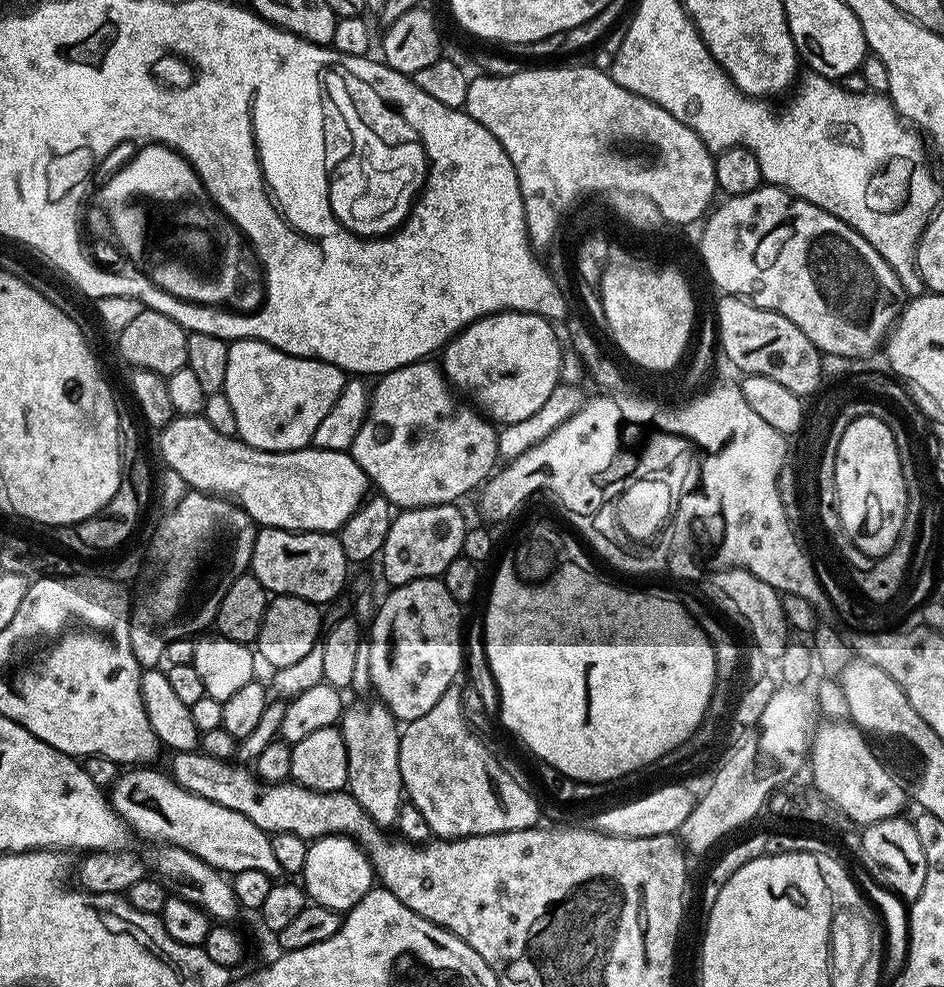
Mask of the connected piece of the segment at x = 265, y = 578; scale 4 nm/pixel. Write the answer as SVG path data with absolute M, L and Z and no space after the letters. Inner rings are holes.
M261 527L256 533L250 572L268 594L293 596L325 606L344 588L350 563L339 535L331 532L291 532L285 528Z

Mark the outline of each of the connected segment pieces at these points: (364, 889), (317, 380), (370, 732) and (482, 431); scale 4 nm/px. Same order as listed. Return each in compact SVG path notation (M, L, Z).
M321 836L320 839L311 841L306 850L302 887L311 903L347 914L374 887L372 863L351 836Z
M234 340L228 345L224 393L238 422L236 436L267 452L309 447L314 430L342 394L344 369L310 356L291 356L261 340Z
M364 698L357 704L349 703L344 709L344 715L340 717L339 730L346 742L346 762L348 763L347 791L352 793L358 804L366 810L366 814L374 823L382 829L392 830L396 828L396 819L400 813L400 807L406 802L404 783L402 782L402 770L400 769L400 733L398 721L391 710L385 704L373 702L367 704Z
M420 360L393 372L385 372L375 384L370 392L362 430L358 430L350 454L366 473L375 491L390 505L403 510L460 502L467 492L475 493L489 479L498 464L497 425L473 407L459 404L462 402L450 391L450 385L437 365L435 368L432 362Z

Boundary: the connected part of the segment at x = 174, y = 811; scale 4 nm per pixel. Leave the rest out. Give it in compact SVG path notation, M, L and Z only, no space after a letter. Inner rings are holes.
M136 766L116 777L110 789L113 810L125 820L129 829L148 840L173 844L225 874L242 870L262 870L276 878L281 875L278 858L274 855L272 836L263 832L250 818L238 810L226 810L218 802L210 802L178 786L171 775L155 772L152 766Z

